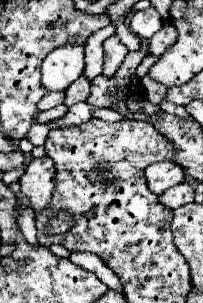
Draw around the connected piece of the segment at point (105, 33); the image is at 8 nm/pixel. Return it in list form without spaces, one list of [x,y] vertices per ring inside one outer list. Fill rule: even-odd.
[[[110,25],[110,27],[104,27],[104,29],[100,29],[88,37],[88,41],[86,41],[86,69],[84,69],[84,75],[88,79],[102,73],[102,43],[110,35],[114,35],[114,29],[116,27]]]

